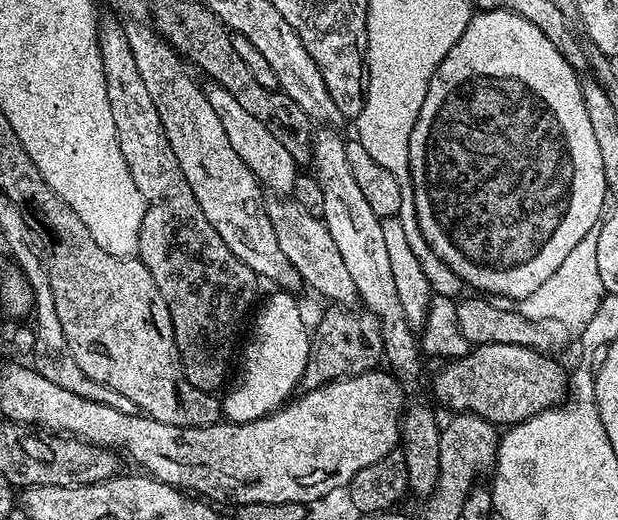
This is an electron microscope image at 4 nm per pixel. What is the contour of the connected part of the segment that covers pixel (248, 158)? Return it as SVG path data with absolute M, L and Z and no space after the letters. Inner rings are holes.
M212 85L212 90L206 91L209 104L213 112L217 112L217 120L221 120L221 128L225 128L225 136L229 136L229 144L237 156L241 156L243 163L249 168L249 172L259 182L264 191L272 190L272 195L290 195L293 184L297 177L296 162L286 150L284 145L269 132L254 116L249 116L244 108L237 104L237 100L229 94L225 88L219 85Z

